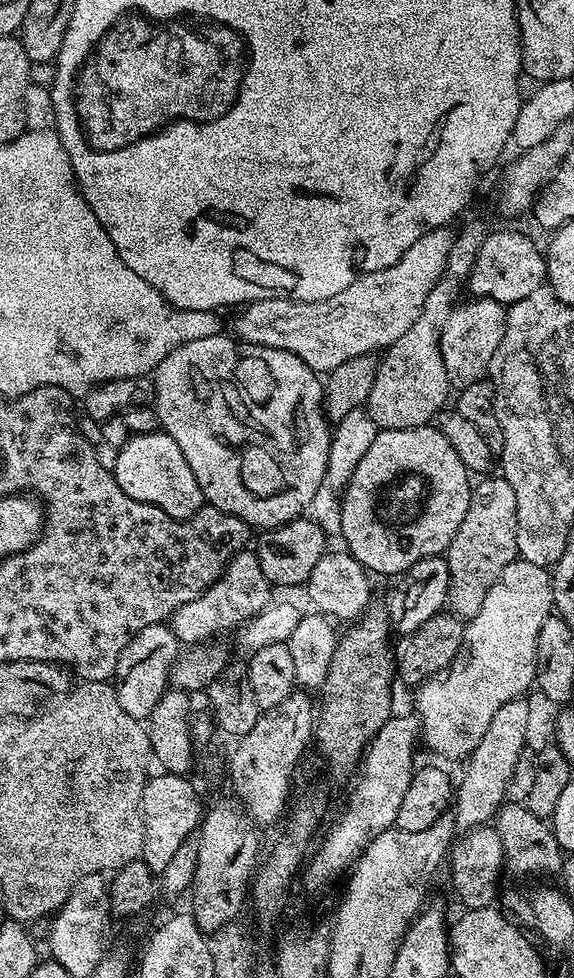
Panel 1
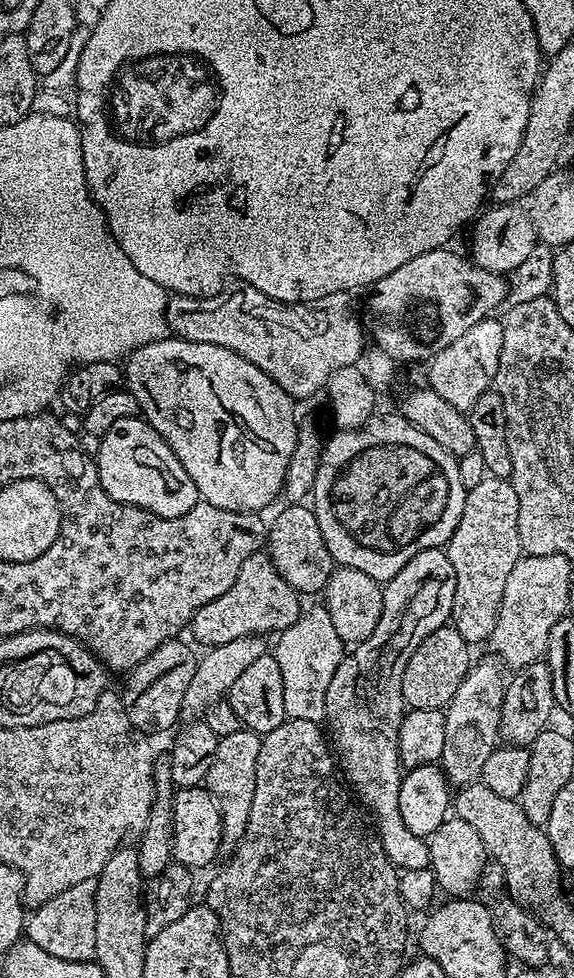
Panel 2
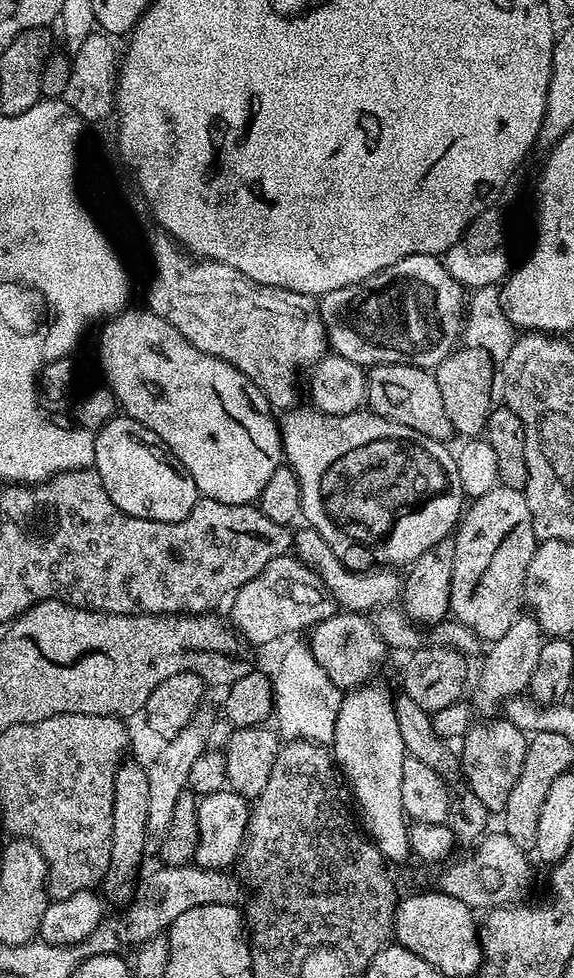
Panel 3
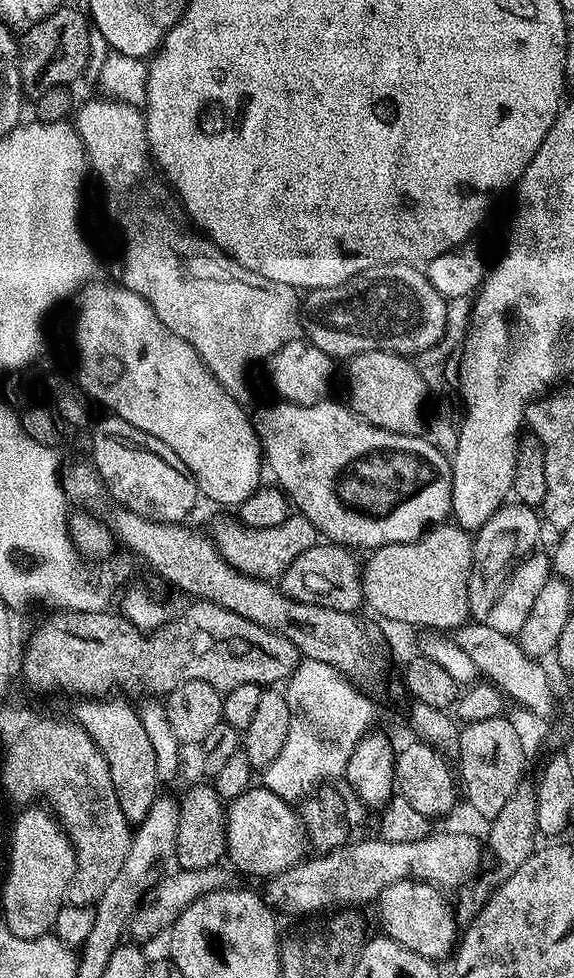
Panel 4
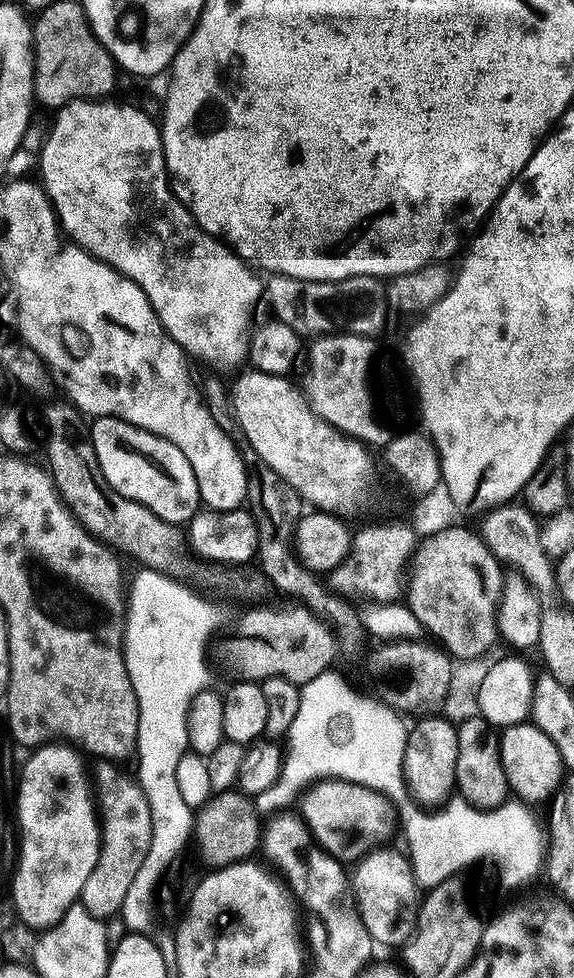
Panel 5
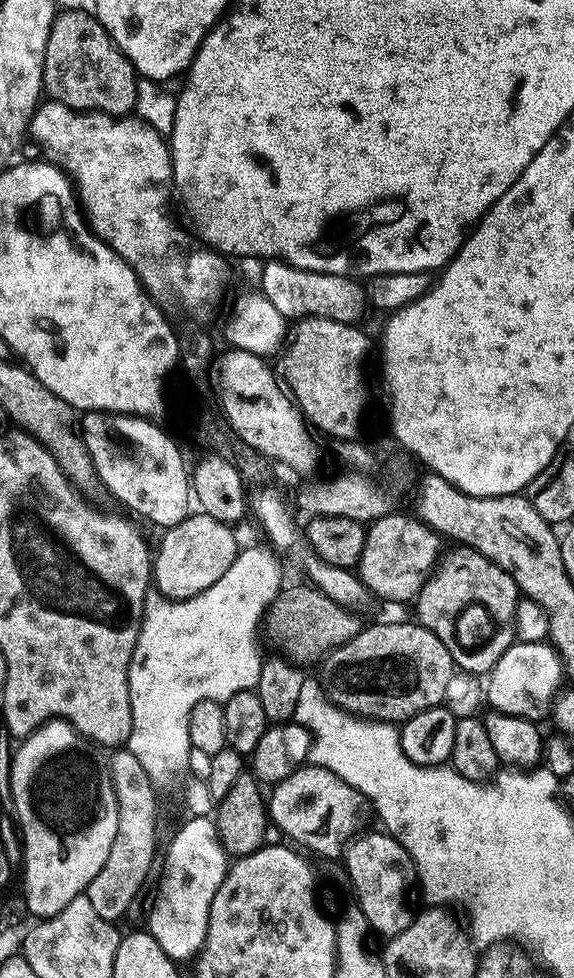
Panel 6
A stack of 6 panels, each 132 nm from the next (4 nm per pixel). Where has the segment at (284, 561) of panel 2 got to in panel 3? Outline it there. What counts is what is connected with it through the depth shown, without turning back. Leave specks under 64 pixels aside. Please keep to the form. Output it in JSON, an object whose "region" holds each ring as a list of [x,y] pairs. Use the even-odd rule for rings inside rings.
{"region":[[[311,526],[297,527],[294,532],[294,555],[297,560],[310,566],[320,575],[322,582],[328,588],[328,593],[336,599],[341,609],[349,612],[369,613],[371,610],[392,606],[401,599],[402,580],[395,576],[393,569],[388,566],[377,566],[367,572],[351,572],[330,550],[326,538],[318,534]]]}

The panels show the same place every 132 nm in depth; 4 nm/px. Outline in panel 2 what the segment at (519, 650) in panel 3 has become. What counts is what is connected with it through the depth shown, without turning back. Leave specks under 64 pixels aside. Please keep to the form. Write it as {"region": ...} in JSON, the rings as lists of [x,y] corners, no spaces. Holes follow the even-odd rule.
{"region":[[[477,659],[468,669],[466,678],[462,678],[458,694],[454,694],[447,708],[443,709],[446,742],[442,742],[438,763],[452,786],[477,783],[482,766],[486,766],[486,758],[490,758],[490,754],[498,747],[506,672],[495,659],[492,660]]]}

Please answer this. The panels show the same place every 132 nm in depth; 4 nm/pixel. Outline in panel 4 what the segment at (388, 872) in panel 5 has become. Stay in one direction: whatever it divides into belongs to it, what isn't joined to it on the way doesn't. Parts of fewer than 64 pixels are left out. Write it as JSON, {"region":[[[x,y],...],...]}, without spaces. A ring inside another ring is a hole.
{"region":[[[414,879],[394,882],[393,885],[385,889],[378,899],[378,906],[380,906],[380,924],[384,927],[381,928],[383,935],[389,936],[394,942],[398,942],[410,950],[414,950],[414,954],[425,956],[425,958],[433,962],[440,962],[443,956],[451,957],[458,944],[458,928],[456,932],[458,916],[454,911],[453,905],[451,908],[444,901],[443,894],[445,893],[436,885]]]}

